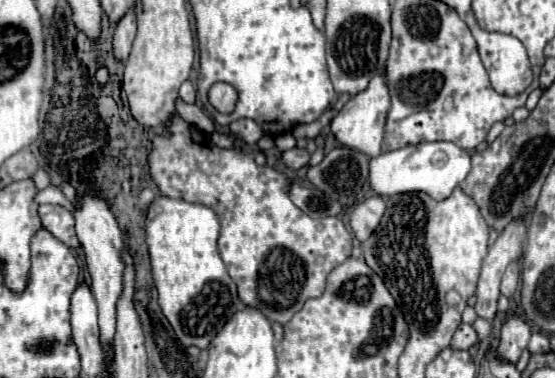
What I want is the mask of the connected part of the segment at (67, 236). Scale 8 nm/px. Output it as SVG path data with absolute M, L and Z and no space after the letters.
M39 205L39 217L43 227L61 239L67 247L79 247L79 239L75 235L75 219L65 207Z

